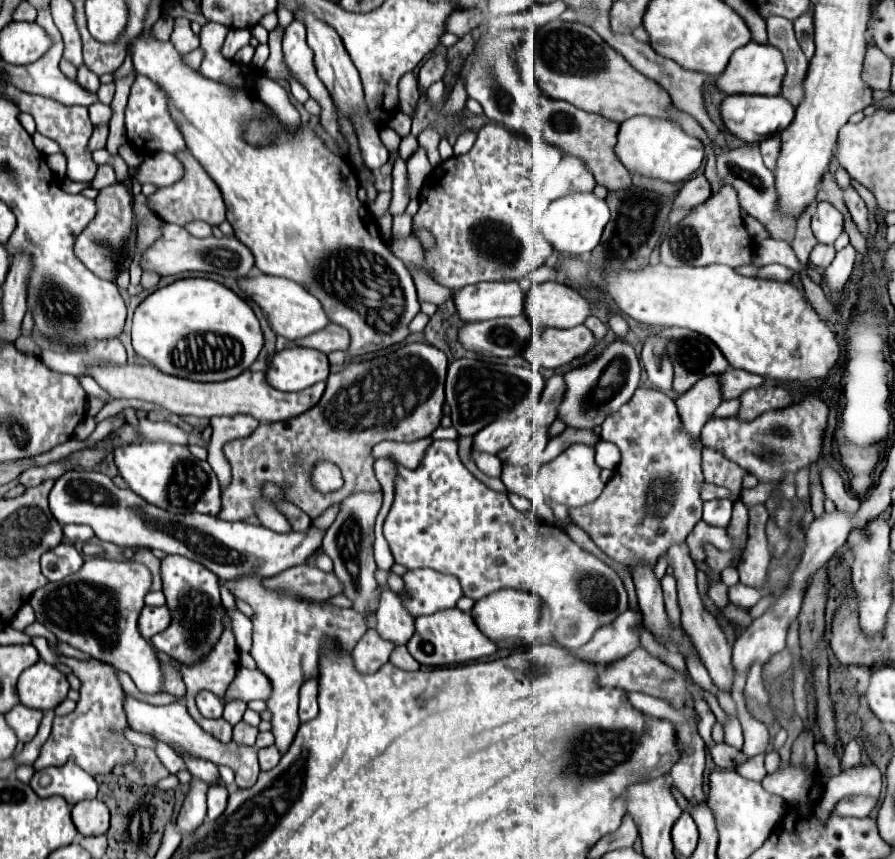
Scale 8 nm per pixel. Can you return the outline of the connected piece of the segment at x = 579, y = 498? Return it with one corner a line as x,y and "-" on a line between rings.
574,443
570,445
564,453
560,453
554,461
546,463
540,469
540,487
544,493
544,499
548,505
552,503
560,503
566,509
576,509
576,507
584,507
592,501
596,501
596,497
600,497
604,483
600,479
600,467
594,461
594,447
588,447
584,443

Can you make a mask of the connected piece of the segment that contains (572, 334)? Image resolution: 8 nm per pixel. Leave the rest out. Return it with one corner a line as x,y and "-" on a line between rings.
586,325
574,329
544,329
542,337
528,345
524,357
528,361
534,359
540,367
556,369
586,355
594,345
596,337

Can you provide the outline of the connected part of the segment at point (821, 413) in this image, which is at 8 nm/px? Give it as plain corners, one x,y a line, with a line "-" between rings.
806,397
798,405
780,411
768,411
750,423
736,421
734,417
710,419
702,429
702,445
720,451
726,459
738,463
762,481
778,483
780,479
794,475
800,467
818,461
826,419
828,407
816,397

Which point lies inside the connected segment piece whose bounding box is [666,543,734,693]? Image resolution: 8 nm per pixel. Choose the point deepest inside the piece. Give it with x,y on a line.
715,652

